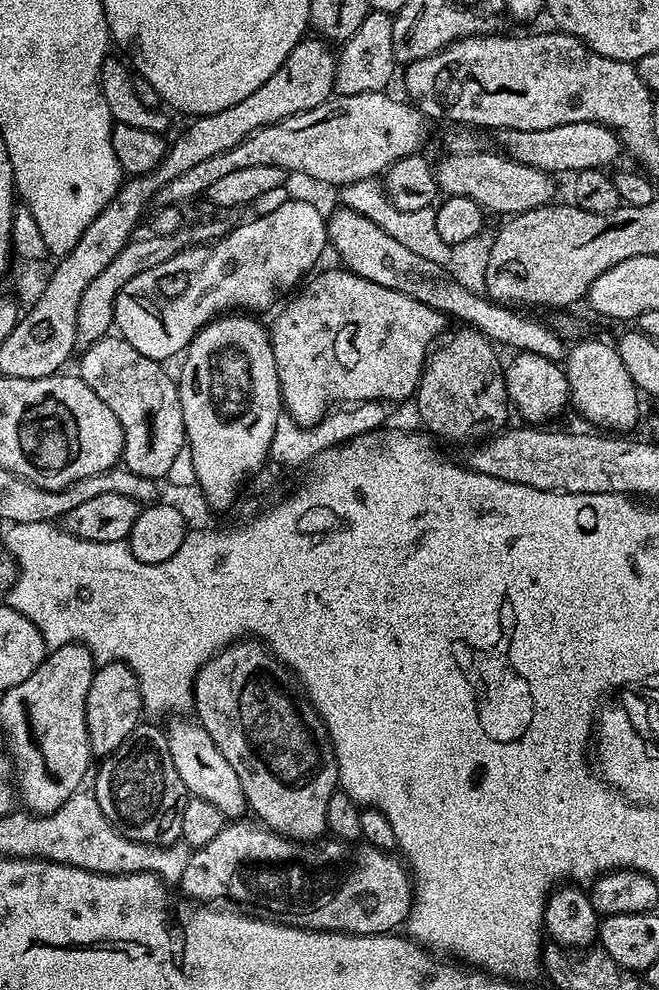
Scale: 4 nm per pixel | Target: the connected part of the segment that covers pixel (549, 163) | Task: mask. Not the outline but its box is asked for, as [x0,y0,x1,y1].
[495,122,622,174]

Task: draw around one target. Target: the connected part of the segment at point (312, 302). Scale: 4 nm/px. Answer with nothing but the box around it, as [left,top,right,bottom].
[270,266,445,428]

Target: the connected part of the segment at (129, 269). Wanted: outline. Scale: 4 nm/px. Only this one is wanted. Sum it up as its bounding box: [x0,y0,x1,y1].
[75,218,231,350]

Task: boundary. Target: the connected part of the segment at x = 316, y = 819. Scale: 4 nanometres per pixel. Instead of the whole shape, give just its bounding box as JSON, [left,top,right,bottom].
[194,642,340,842]

